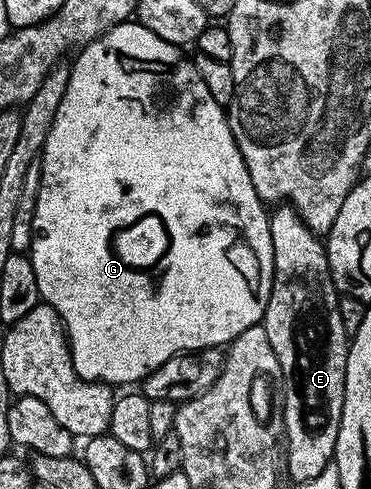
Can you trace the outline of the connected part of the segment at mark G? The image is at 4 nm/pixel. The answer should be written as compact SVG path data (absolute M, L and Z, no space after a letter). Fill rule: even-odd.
M127 20L114 25L96 40L77 51L78 59L70 66L68 88L64 88L64 100L56 108L56 120L52 120L50 140L44 144L40 158L46 161L45 178L38 183L36 208L28 257L32 272L36 272L36 284L41 301L52 307L66 327L66 341L70 343L70 355L76 372L89 382L104 382L111 388L122 388L125 382L141 383L142 379L160 368L164 360L183 352L206 350L209 346L221 347L222 318L238 321L241 328L256 325L254 318L268 308L268 297L257 302L245 298L237 290L262 290L269 292L274 283L274 249L270 231L270 215L262 198L252 188L252 176L240 156L240 148L232 136L227 111L208 92L200 72L196 72L193 61L185 58L183 47L160 40L156 32L148 32L136 20Z

